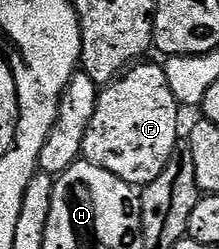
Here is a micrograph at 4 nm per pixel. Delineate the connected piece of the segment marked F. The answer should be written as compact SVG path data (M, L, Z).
M142 61L126 70L117 81L109 83L98 93L95 116L91 116L91 128L87 128L87 136L83 136L84 161L119 176L119 180L123 180L128 186L134 188L150 186L155 176L163 172L169 157L179 146L177 125L181 122L180 112L182 111L167 84L164 65L157 63L156 66L155 63L149 61Z

